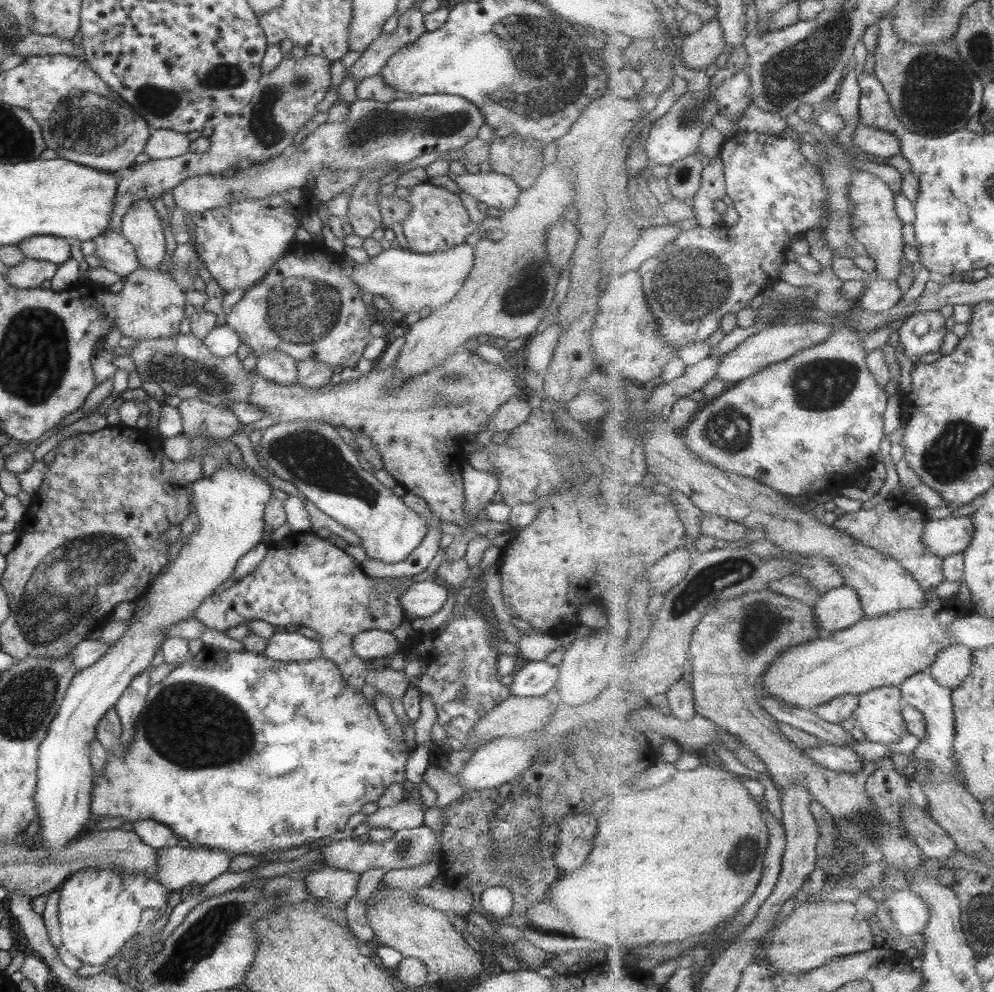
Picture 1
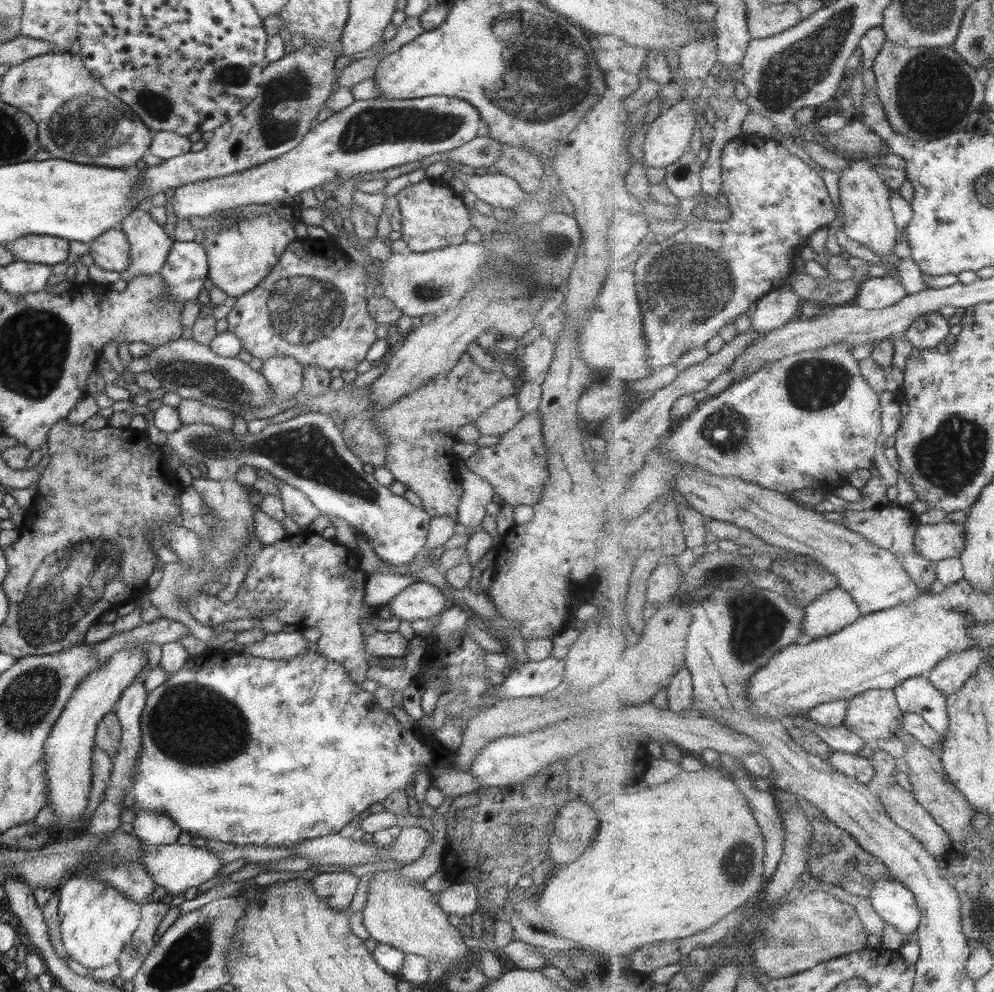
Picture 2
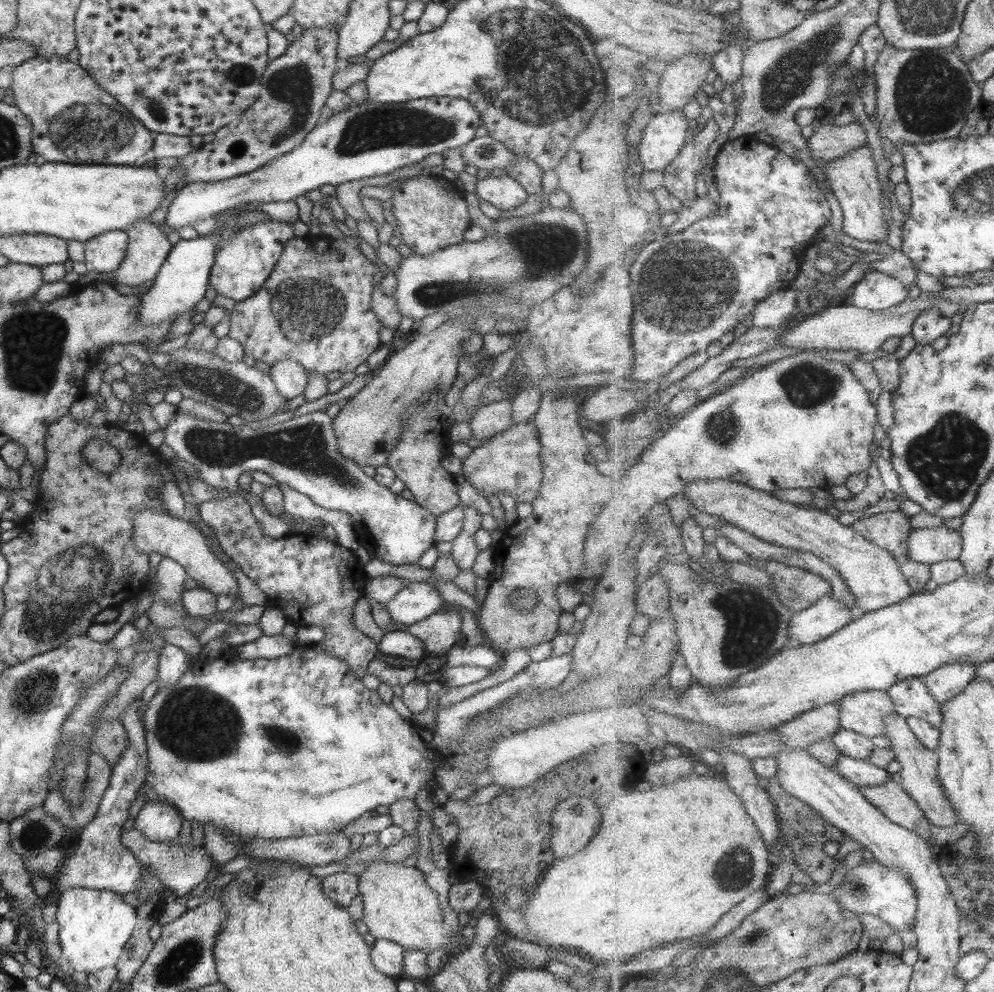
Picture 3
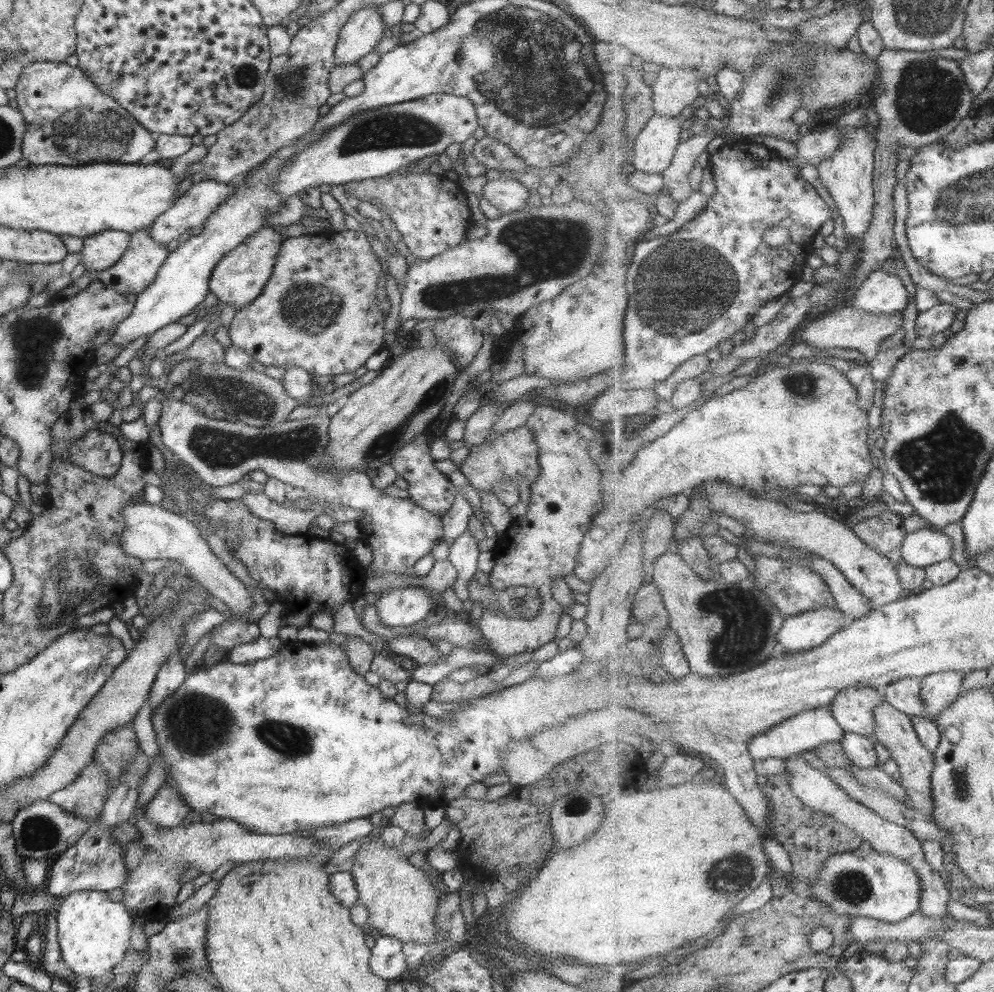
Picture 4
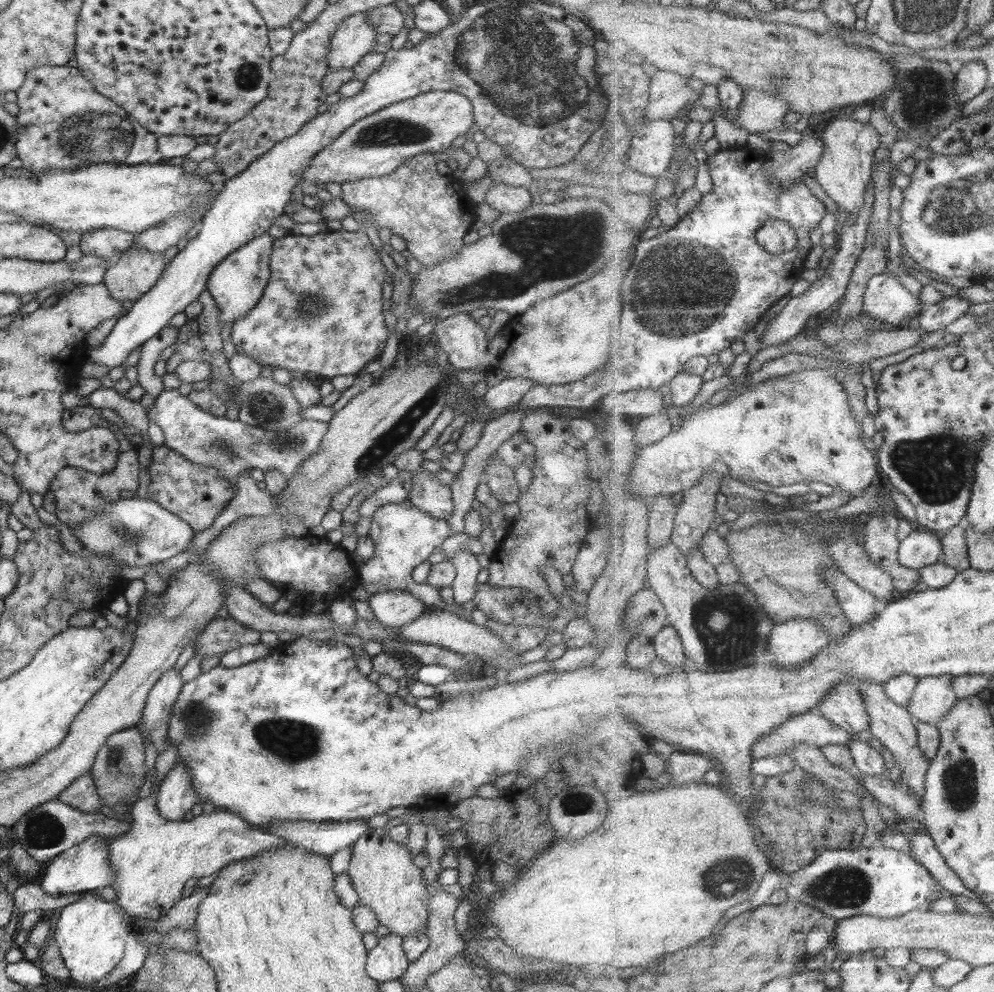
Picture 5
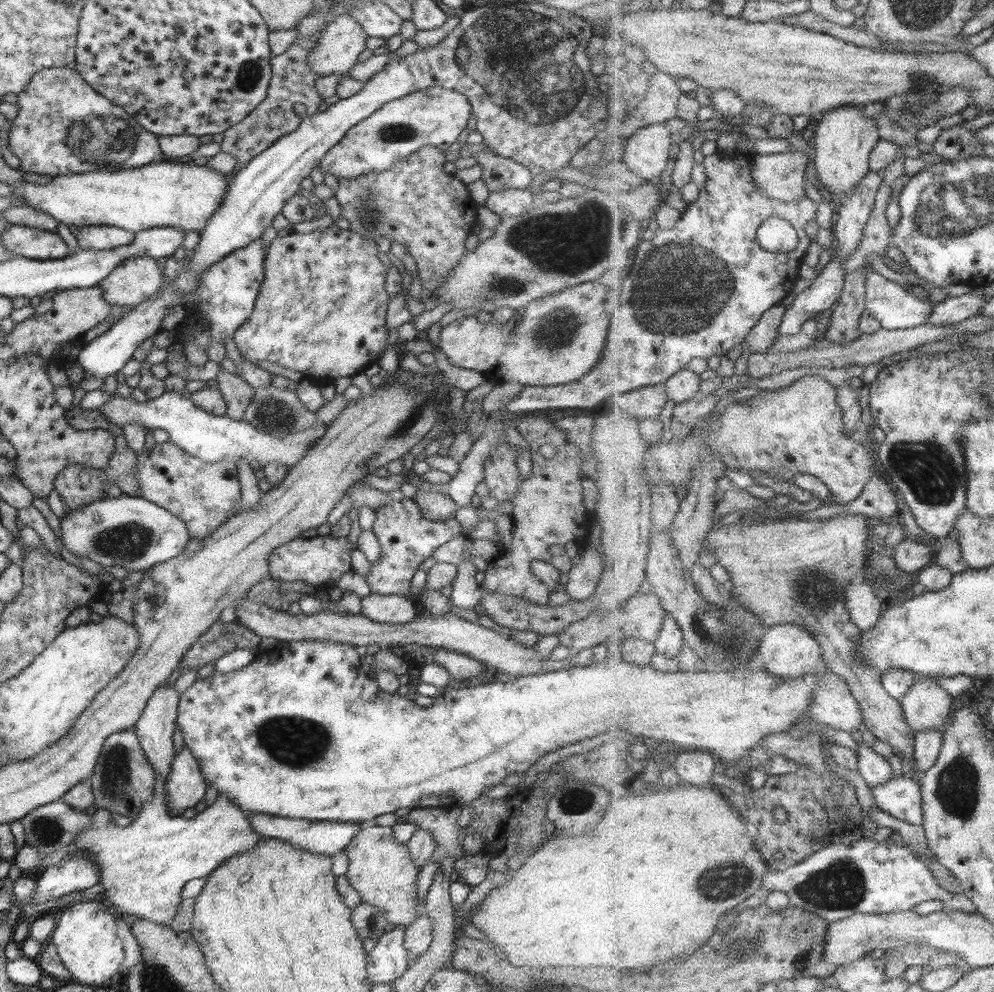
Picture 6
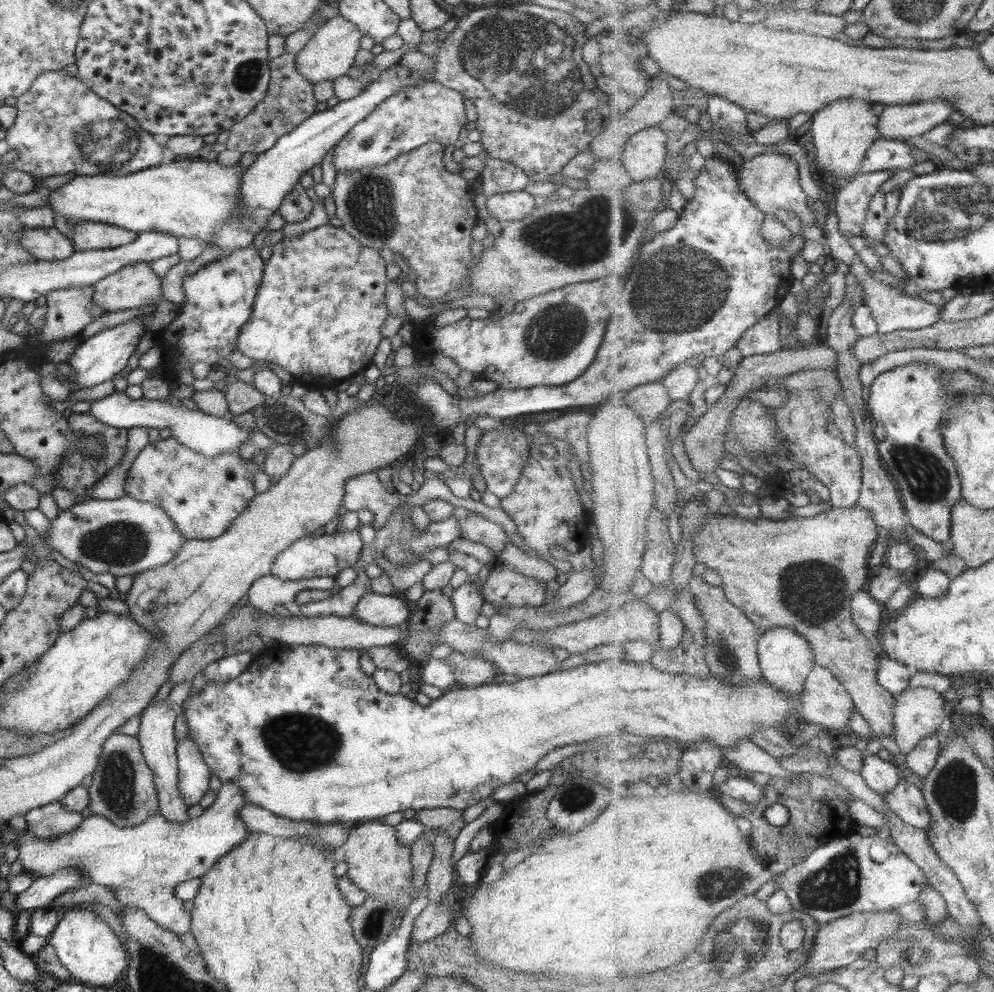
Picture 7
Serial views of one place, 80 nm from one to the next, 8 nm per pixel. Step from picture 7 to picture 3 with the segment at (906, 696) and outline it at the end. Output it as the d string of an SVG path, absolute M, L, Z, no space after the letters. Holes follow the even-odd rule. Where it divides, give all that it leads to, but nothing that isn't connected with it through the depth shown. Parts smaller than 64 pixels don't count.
M955 662L946 664L936 671L925 676L924 681L928 684L929 690L941 705L949 703L955 696L962 694L976 678L976 662Z

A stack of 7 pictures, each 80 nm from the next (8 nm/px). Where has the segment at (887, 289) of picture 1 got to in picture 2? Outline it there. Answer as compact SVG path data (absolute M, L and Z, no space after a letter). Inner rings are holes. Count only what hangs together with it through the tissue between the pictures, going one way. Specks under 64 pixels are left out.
M888 275L864 277L853 303L871 310L884 309L901 302L907 295L908 292L900 280Z

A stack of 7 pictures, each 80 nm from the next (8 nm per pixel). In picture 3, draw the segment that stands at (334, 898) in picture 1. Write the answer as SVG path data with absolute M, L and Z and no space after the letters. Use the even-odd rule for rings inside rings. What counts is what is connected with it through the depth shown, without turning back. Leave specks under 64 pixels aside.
M338 871L322 878L322 893L335 904L346 908L358 895L358 878L353 872Z

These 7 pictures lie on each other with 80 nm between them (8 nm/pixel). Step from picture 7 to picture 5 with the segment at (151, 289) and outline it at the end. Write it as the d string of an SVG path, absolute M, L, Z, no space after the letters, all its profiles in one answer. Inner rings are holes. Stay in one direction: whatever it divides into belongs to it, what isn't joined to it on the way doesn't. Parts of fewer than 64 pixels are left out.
M133 244L110 262L102 283L115 300L131 300L134 303L149 292L165 267L161 254L147 252Z

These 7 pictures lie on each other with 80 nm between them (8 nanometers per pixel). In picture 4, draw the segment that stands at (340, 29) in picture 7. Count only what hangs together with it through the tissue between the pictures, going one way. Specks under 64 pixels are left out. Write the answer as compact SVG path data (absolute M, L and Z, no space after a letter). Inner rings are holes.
M377 4L352 12L345 24L342 24L334 44L334 64L355 64L358 58L375 49L384 29Z

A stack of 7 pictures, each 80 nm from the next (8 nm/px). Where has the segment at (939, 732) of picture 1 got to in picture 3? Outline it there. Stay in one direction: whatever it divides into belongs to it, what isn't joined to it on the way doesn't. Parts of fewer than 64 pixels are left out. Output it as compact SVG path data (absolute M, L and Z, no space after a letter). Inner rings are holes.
M924 678L902 680L887 692L896 702L899 715L925 718L937 728L943 724L945 715L943 706L933 697Z

